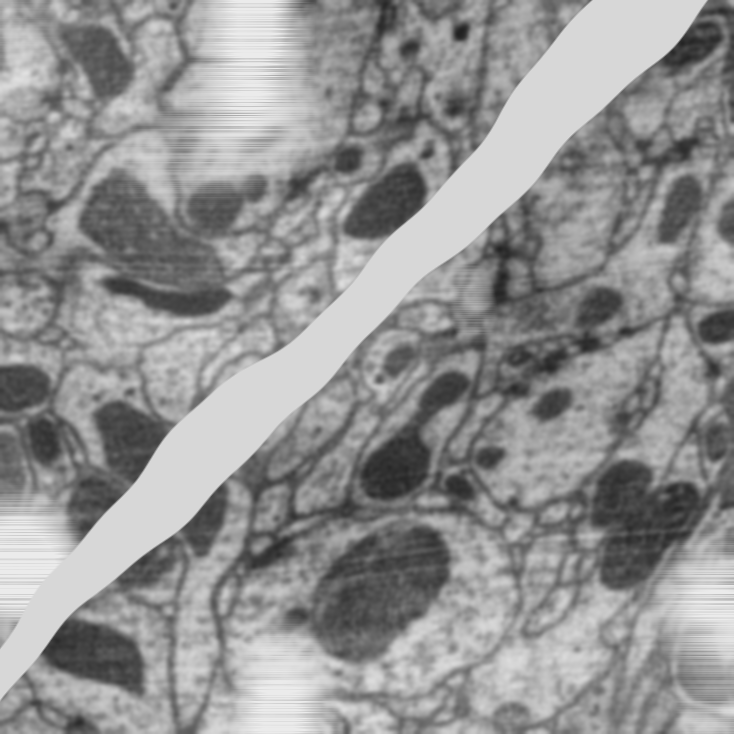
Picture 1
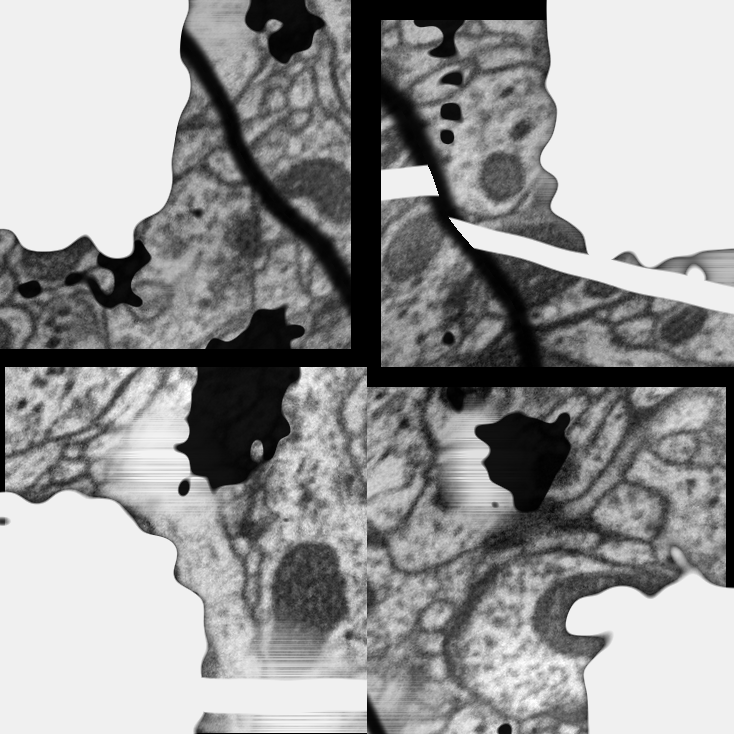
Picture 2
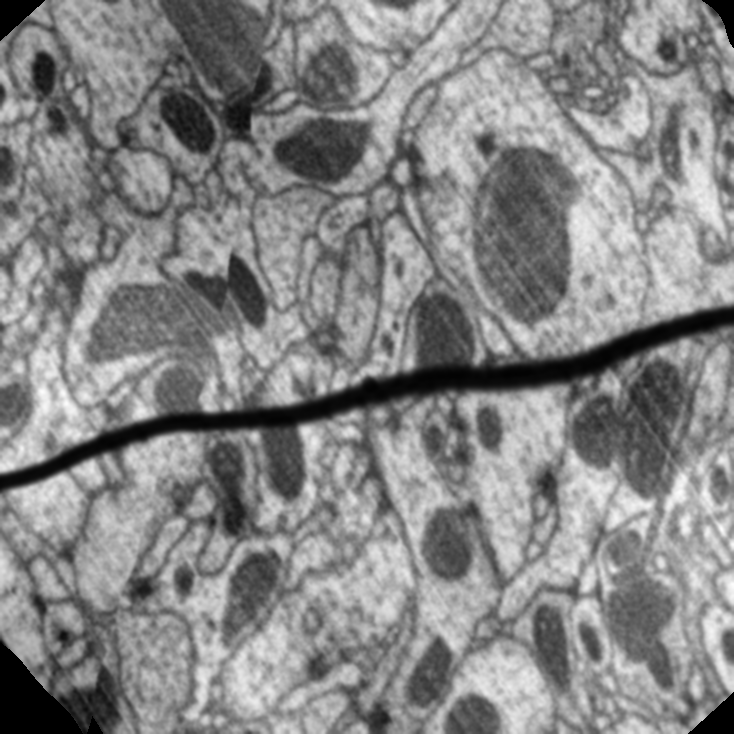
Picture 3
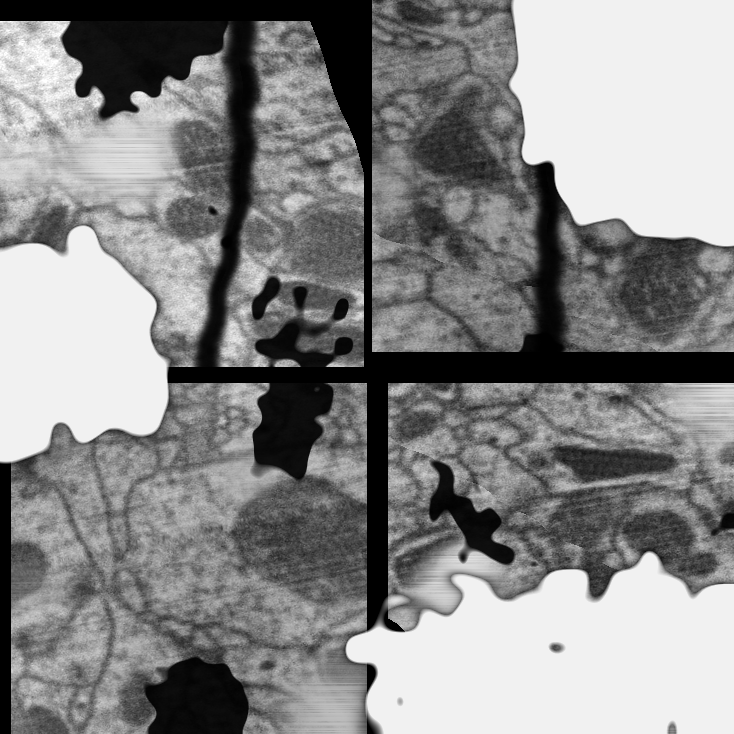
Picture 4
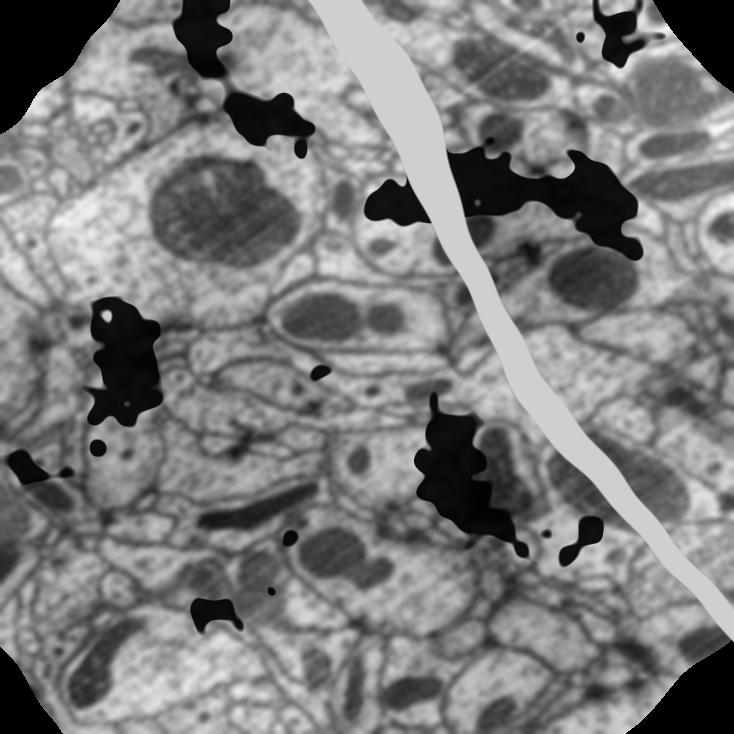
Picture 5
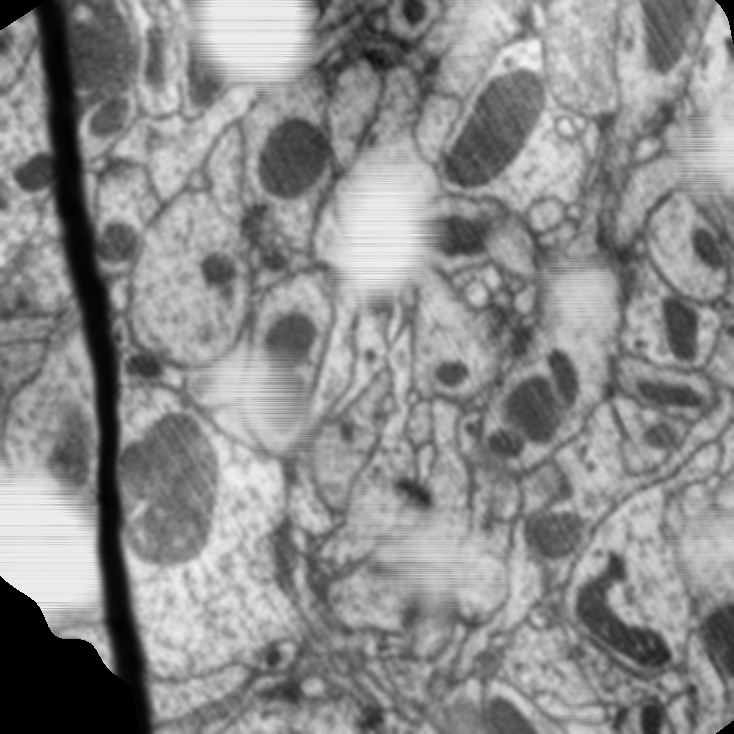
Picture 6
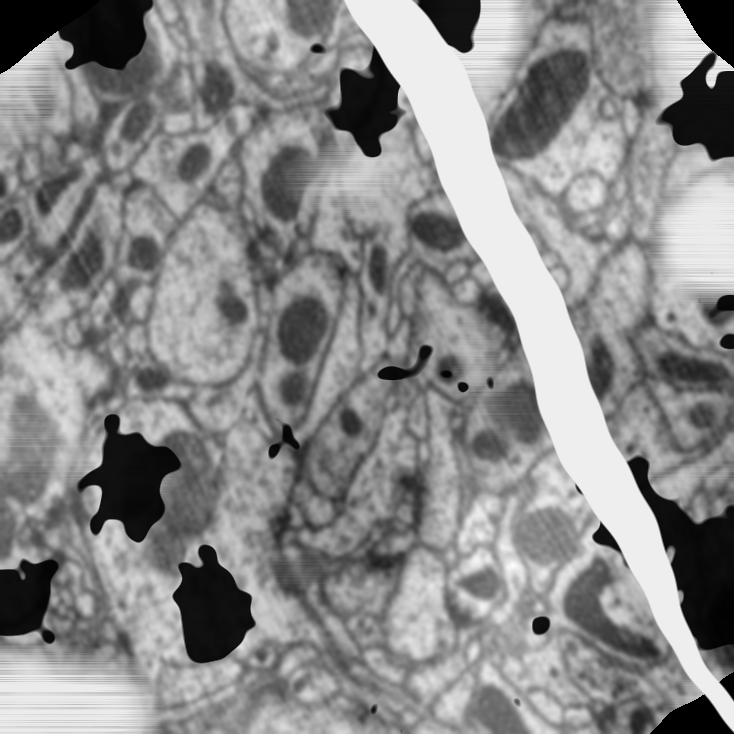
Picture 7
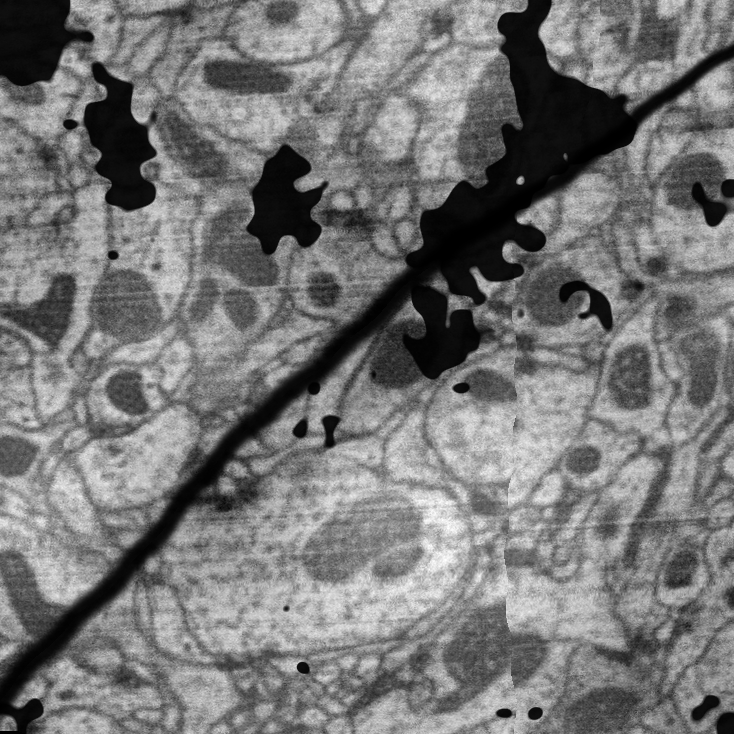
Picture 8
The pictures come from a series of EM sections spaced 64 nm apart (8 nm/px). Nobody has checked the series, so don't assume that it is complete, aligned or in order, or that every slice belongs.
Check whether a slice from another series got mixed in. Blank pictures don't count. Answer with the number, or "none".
2

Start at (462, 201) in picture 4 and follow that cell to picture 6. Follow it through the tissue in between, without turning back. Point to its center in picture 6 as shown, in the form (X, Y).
(547, 216)

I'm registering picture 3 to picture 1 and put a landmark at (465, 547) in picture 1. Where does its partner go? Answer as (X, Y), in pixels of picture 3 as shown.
(556, 333)

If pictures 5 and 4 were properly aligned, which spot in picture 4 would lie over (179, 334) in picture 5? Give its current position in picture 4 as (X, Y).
(221, 635)

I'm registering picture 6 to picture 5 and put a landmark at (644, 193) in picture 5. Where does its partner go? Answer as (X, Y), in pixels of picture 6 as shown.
(209, 99)

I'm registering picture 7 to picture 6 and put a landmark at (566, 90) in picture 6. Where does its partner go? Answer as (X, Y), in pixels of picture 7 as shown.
(609, 69)

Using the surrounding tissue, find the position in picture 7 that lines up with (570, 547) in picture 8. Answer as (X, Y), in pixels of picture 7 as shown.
(86, 312)

